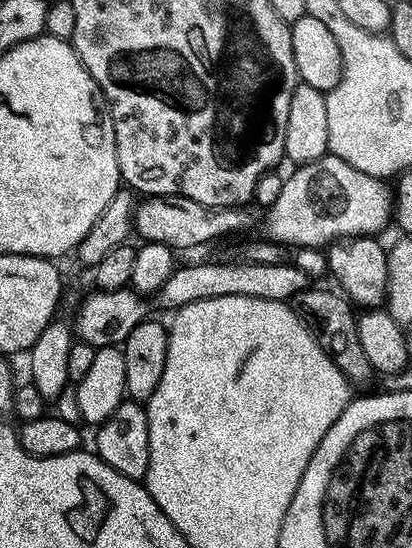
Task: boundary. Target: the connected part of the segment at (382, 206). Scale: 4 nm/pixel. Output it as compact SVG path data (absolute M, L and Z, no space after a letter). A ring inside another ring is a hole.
M326 154L317 161L300 164L294 169L291 177L286 177L281 186L281 194L277 194L277 202L273 202L266 213L268 241L284 246L300 248L319 248L330 245L344 238L367 238L379 234L387 224L387 215L392 215L393 200L387 197L387 188L382 179L370 176L345 162L341 158Z

